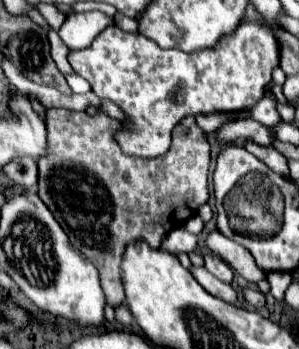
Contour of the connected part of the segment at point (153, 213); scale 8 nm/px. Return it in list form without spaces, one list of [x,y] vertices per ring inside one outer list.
[[[51,108],[51,110],[45,110],[45,126],[47,126],[47,156],[45,158],[39,158],[37,160],[37,166],[39,166],[39,198],[47,204],[47,208],[53,212],[55,220],[61,224],[61,228],[67,232],[71,244],[81,250],[93,264],[95,268],[99,270],[99,280],[101,280],[101,288],[105,292],[105,300],[107,304],[111,304],[113,308],[117,308],[119,304],[125,302],[125,292],[123,292],[123,284],[121,284],[121,276],[119,276],[119,264],[121,264],[121,256],[123,256],[123,250],[125,250],[125,244],[127,242],[133,242],[133,240],[147,240],[149,246],[153,248],[159,248],[163,238],[177,226],[181,226],[185,220],[189,220],[199,206],[203,206],[207,200],[209,200],[208,189],[208,173],[209,173],[209,142],[205,138],[205,132],[197,126],[195,118],[183,118],[181,122],[174,127],[171,132],[171,148],[165,156],[161,158],[155,158],[155,160],[143,160],[143,158],[135,158],[135,156],[127,156],[119,144],[115,144],[115,132],[119,132],[121,122],[115,120],[115,118],[109,118],[107,114],[103,112],[97,112],[93,116],[89,116],[87,112],[73,112],[73,110],[65,110],[65,108]]]

